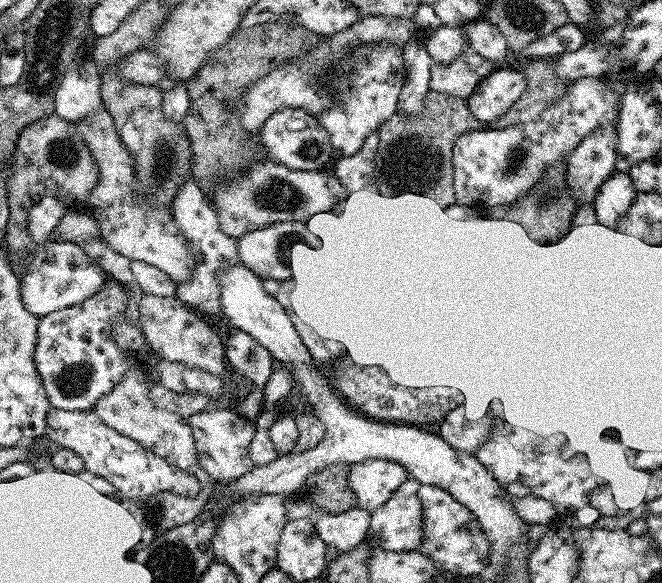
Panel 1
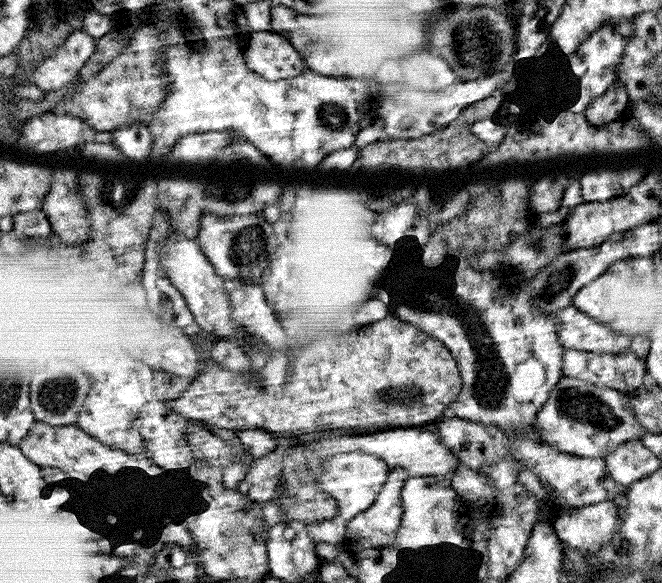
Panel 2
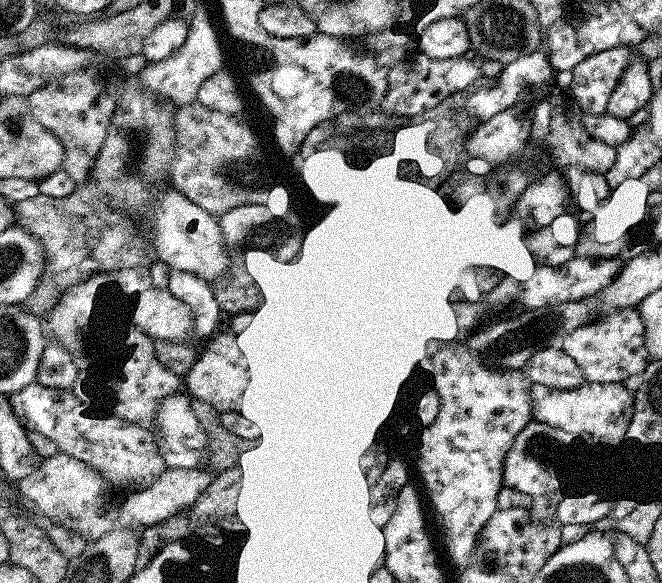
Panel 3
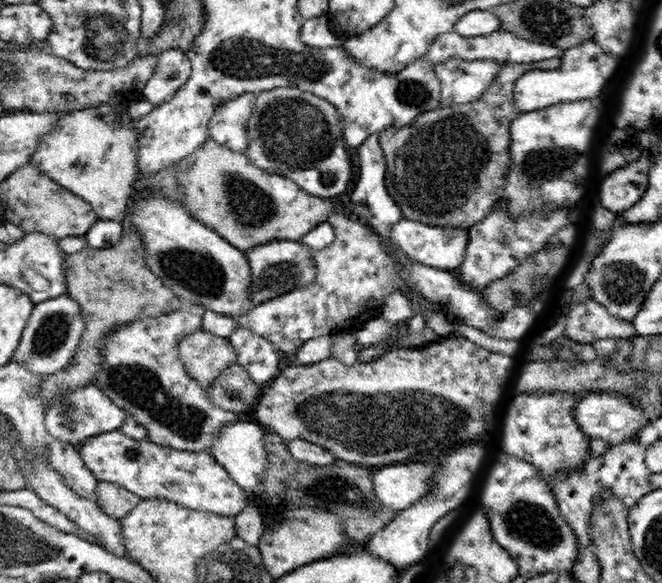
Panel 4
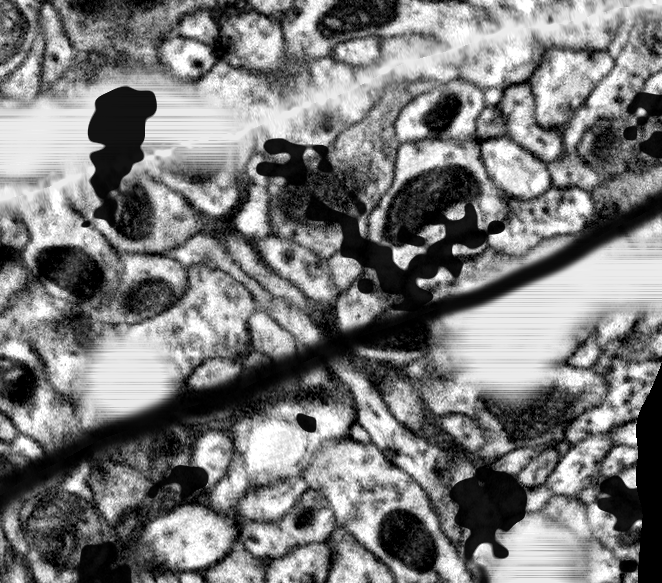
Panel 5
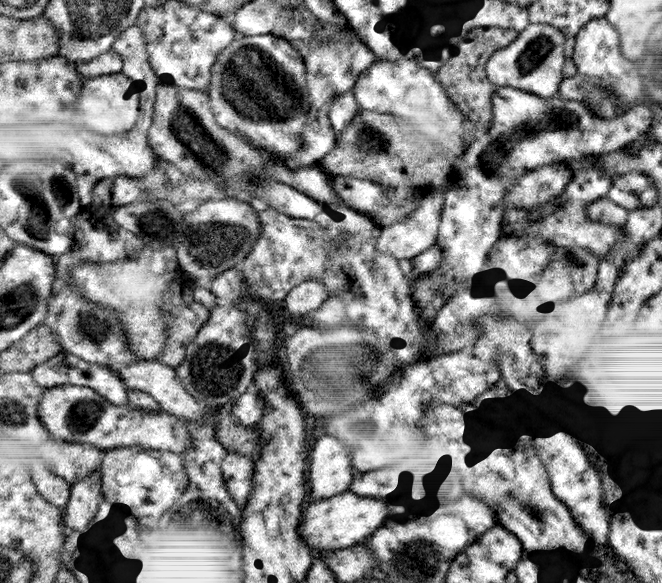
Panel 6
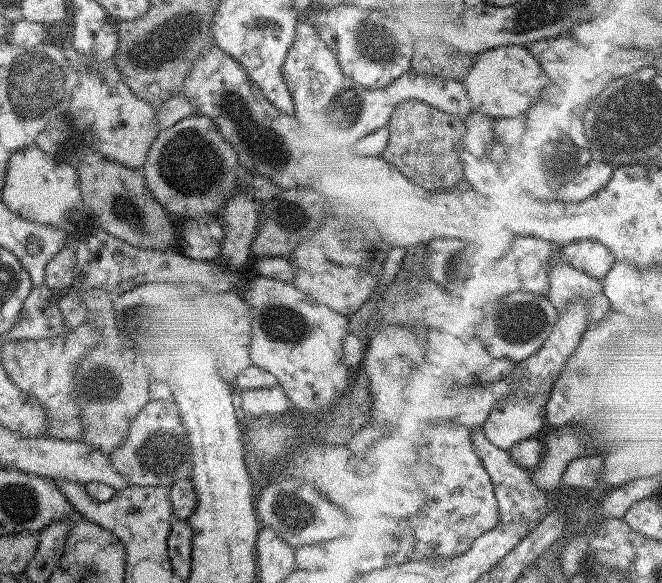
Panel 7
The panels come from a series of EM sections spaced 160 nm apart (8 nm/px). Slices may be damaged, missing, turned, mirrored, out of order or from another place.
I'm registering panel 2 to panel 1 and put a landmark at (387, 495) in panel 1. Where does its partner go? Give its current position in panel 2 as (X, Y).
(371, 495)

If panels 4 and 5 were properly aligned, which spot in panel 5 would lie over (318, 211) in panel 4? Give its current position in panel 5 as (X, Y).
(204, 228)

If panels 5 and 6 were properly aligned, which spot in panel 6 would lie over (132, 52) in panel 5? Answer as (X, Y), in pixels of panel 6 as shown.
(231, 8)

